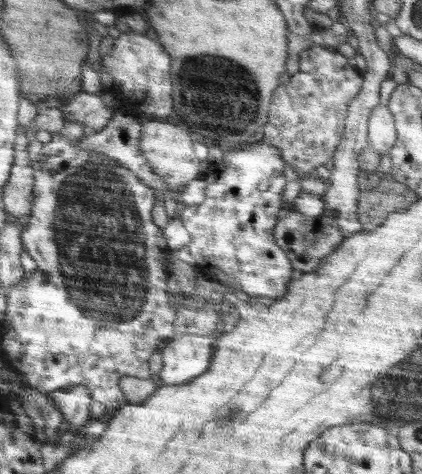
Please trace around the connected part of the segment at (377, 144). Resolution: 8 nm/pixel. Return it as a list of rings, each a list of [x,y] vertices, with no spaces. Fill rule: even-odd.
[[[379,105],[371,111],[368,119],[368,138],[370,146],[380,154],[388,154],[388,150],[397,141],[394,117],[387,106]]]

